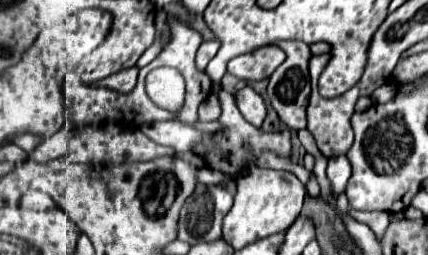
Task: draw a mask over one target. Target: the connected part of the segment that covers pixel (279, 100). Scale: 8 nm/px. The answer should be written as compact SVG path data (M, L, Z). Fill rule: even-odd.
M288 40L288 42L276 42L276 46L280 46L286 52L286 62L274 70L274 74L270 76L270 84L268 84L268 98L274 106L274 110L278 112L280 120L294 128L294 130L302 130L306 128L306 106L308 106L308 98L310 98L310 78L308 78L308 58L310 58L310 50L308 44L298 42L298 40Z

